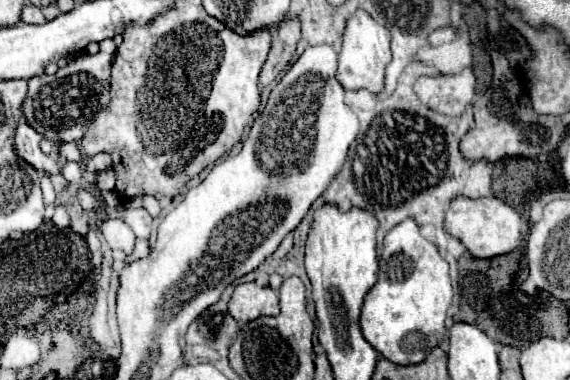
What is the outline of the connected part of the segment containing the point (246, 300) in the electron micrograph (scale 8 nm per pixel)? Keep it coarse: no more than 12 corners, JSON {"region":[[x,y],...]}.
{"region":[[256,283],[234,289],[228,311],[248,323],[278,315],[278,293]]}

